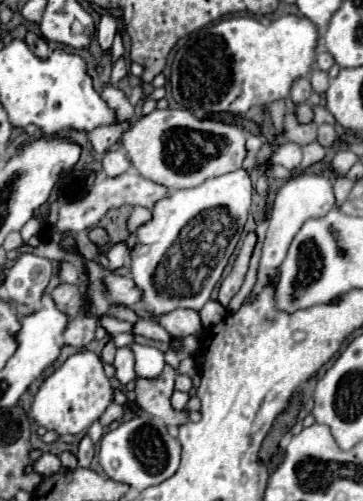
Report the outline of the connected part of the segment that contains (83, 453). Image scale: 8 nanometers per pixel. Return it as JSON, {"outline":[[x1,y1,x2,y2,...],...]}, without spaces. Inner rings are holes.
{"outline":[[88,436,82,438,76,456,78,456,78,466,80,466,80,468,88,468,88,466,90,466,90,462,92,462,92,458,94,458,94,444,90,442]]}

